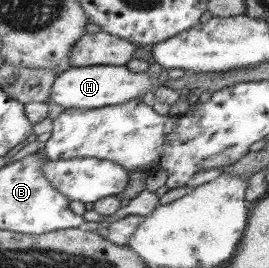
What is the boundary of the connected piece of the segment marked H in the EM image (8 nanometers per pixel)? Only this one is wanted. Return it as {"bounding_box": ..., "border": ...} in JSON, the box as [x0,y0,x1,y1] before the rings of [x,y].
{"bounding_box":[51,62,163,109],"border":[[[157,62],[152,63],[141,73],[132,72],[123,65],[73,66],[55,77],[51,89],[51,102],[66,109],[102,109],[105,106],[122,105],[133,99],[140,99],[145,93],[151,92],[157,85],[157,78],[161,73],[163,73],[163,67]]]}

